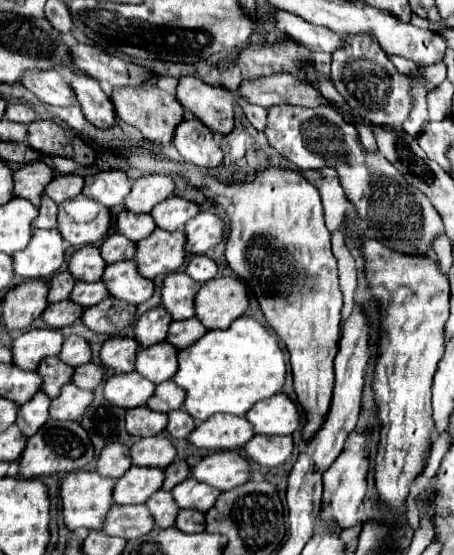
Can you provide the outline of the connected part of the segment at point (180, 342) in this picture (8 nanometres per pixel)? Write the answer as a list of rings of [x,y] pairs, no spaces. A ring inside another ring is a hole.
[[[196,317],[184,319],[184,321],[172,321],[166,341],[172,343],[174,347],[182,349],[182,347],[190,347],[192,343],[196,343],[196,339],[206,335],[206,331],[208,329],[202,323],[198,323]]]

